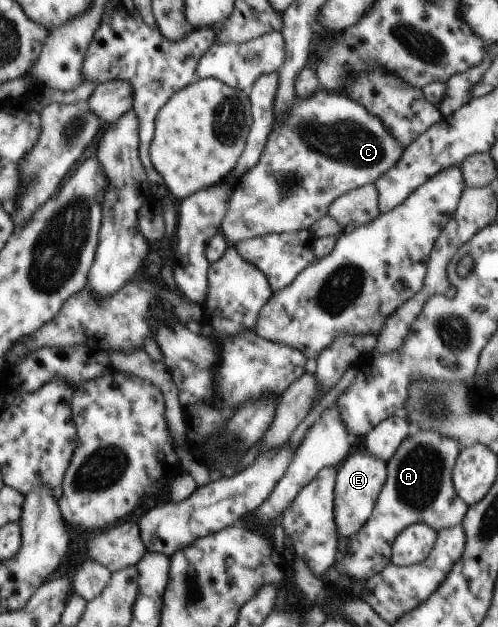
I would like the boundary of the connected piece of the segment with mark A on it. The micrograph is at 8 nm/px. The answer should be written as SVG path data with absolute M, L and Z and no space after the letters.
M413 430L387 465L387 479L371 517L349 538L343 555L325 571L322 582L331 585L345 577L355 581L375 577L392 563L393 542L410 525L424 523L436 532L461 526L469 506L457 495L452 484L452 469L461 450L459 441L443 437L439 431Z

